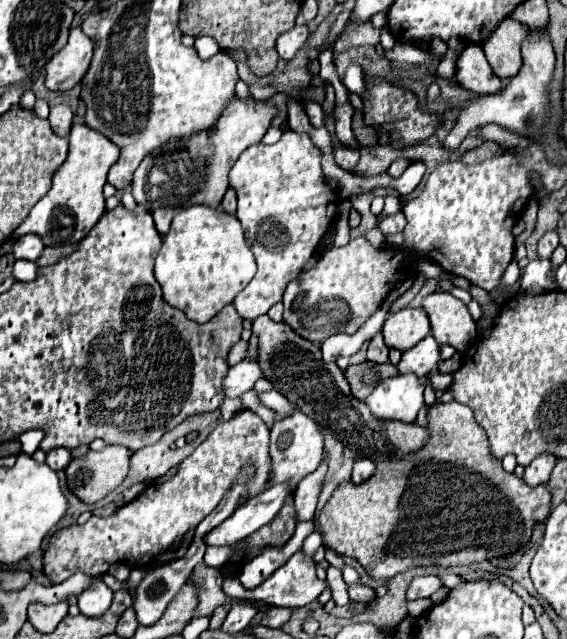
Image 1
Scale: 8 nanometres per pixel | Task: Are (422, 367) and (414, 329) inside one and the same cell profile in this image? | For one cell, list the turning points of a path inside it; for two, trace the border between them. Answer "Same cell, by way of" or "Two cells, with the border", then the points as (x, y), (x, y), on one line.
Two cells, with the border (402, 353), (405, 350), (410, 350), (415, 344), (418, 344), (423, 338), (430, 335)

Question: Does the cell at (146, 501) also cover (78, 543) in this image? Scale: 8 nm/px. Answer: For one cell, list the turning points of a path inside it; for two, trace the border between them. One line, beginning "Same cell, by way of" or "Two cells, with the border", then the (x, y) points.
Same cell, by way of (137, 531), (107, 532)

